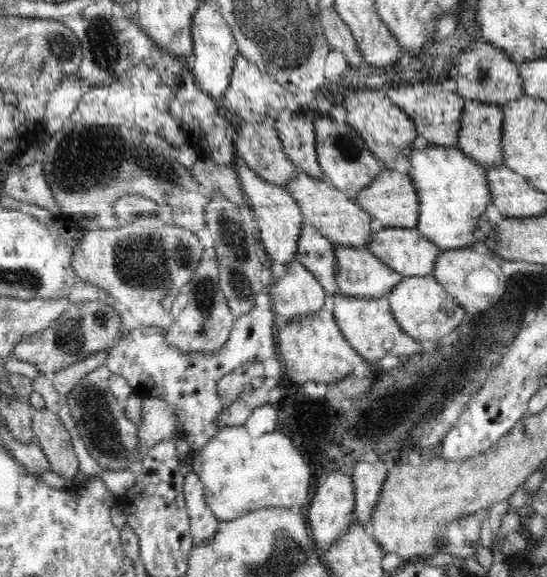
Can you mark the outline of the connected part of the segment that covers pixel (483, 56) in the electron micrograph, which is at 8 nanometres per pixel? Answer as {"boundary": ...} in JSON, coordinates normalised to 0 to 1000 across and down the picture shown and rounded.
{"boundary":[[[881,68],[857,78],[850,88],[843,88],[834,114],[839,121],[834,159],[852,173],[887,175],[916,184],[927,175],[960,165],[949,114],[932,106],[918,87],[901,76],[883,75]]]}

